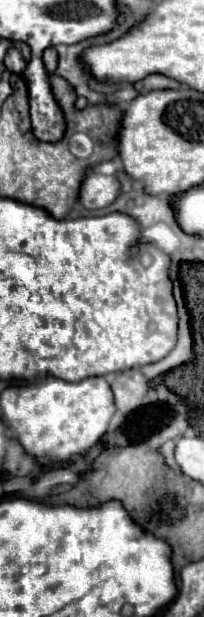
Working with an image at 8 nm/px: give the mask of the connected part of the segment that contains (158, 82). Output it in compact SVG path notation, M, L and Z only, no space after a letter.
M148 75L146 79L134 83L134 89L144 93L144 91L152 91L152 89L180 89L182 85L176 79L164 77L164 75Z

